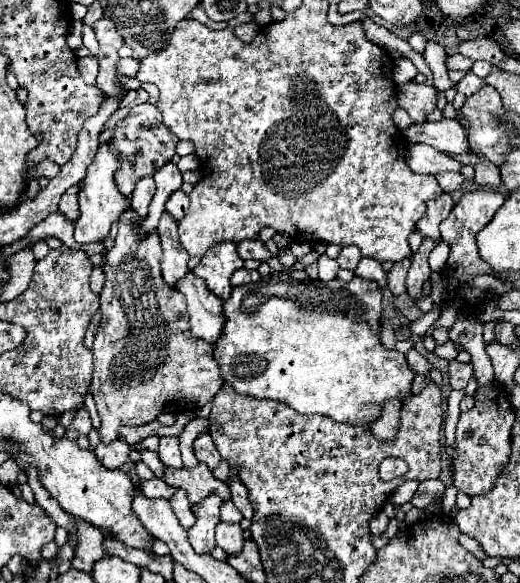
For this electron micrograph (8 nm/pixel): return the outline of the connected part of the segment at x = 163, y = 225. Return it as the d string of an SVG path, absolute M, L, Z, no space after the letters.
M167 212L161 216L157 232L159 232L161 244L163 244L163 258L161 258L163 280L165 280L165 284L175 286L189 272L189 268L187 268L189 254L185 252L185 248L181 248L179 234L177 234L177 222Z

